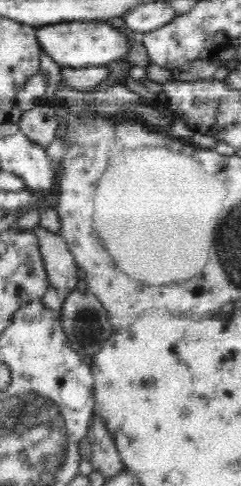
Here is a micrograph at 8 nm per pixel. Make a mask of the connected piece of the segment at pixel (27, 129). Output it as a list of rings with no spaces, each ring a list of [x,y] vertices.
[[[48,102],[23,108],[24,113],[18,121],[19,128],[28,139],[46,149],[54,141],[58,129],[54,108]]]

